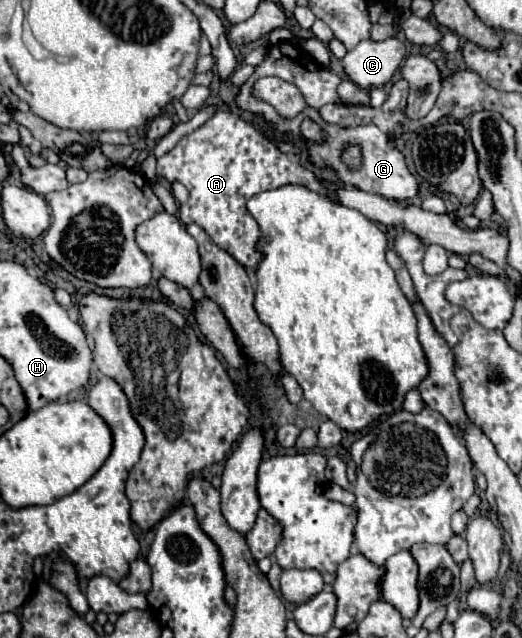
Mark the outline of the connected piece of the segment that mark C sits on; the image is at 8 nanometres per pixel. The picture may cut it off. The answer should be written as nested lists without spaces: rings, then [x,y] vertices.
[[[388,38],[382,42],[362,40],[344,56],[344,72],[364,90],[380,88],[392,82],[396,70],[406,60],[406,52],[406,44],[398,38]]]

